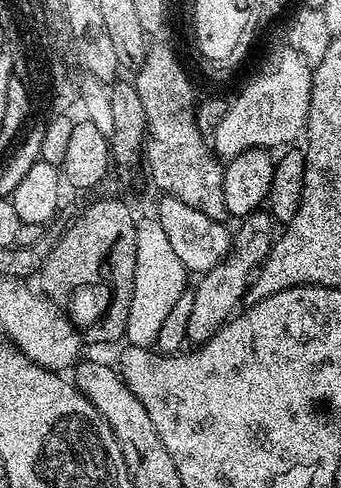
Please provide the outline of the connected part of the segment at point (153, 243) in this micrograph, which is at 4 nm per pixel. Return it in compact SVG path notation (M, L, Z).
M160 222L140 223L137 231L137 267L135 268L135 292L131 300L131 316L127 320L125 338L128 345L152 347L159 336L159 328L167 320L167 312L175 308L179 296L186 293L185 265L175 256L175 248L171 248L171 240L167 240L167 232L163 232Z

